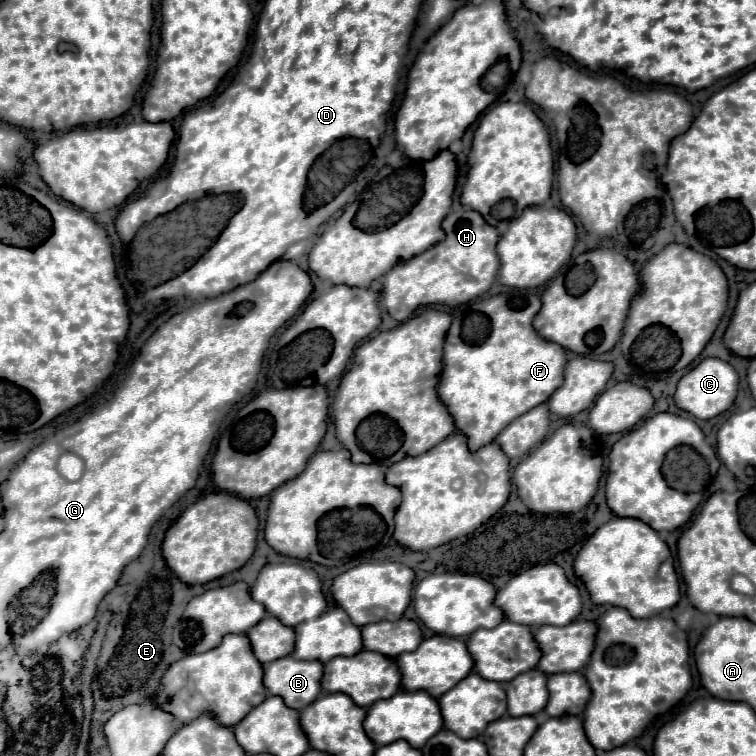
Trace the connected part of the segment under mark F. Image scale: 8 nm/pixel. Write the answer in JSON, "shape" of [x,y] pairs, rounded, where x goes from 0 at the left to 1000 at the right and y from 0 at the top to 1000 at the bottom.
{"shape":[[[676,384],[599,413],[578,524],[599,550],[604,569],[618,577],[623,598],[649,587],[676,556],[718,534],[745,508],[750,466],[739,455],[713,447],[705,437],[702,423],[713,407],[710,386]]]}

